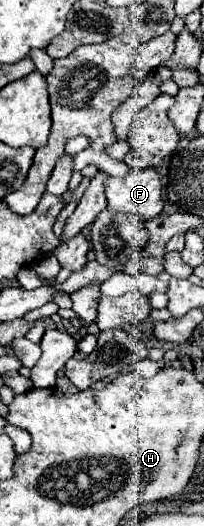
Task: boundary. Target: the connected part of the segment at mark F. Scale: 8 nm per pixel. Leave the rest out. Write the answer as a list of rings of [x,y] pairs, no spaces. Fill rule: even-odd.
[[[155,169],[131,171],[127,177],[109,177],[105,195],[113,213],[153,219],[163,211],[161,181]]]

